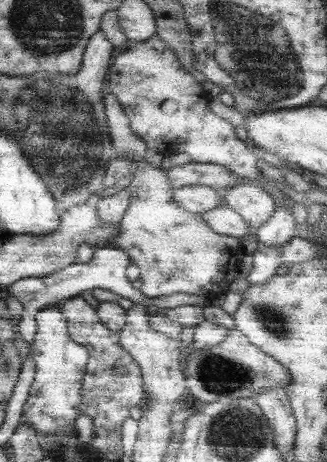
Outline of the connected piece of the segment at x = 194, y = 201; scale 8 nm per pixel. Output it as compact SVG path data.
M185 186L172 189L174 200L184 209L196 214L204 214L210 208L223 204L222 192L207 186Z

